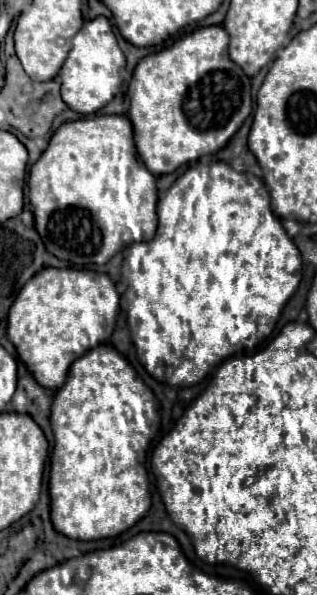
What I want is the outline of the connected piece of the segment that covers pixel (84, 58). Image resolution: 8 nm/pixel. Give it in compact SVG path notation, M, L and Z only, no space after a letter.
M98 16L94 20L84 22L82 30L74 36L72 50L60 70L62 78L62 100L66 106L80 114L94 114L100 108L104 108L118 92L122 78L120 70L125 68L126 58L118 46L118 40L114 36L112 24L108 18Z

